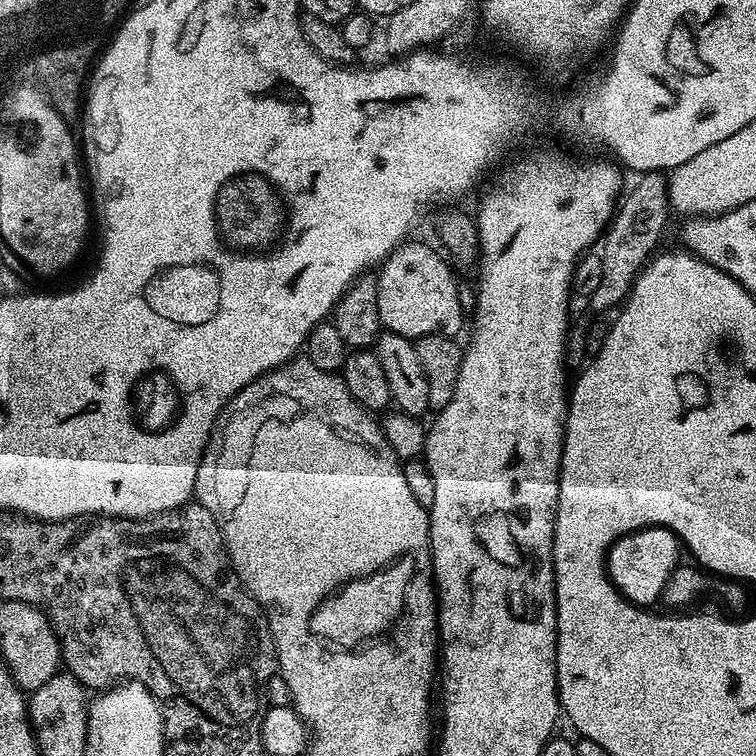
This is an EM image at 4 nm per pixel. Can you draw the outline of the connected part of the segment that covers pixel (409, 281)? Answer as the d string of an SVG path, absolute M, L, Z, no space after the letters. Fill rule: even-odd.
M412 243L401 244L379 265L376 285L381 325L413 342L435 332L455 337L466 320L466 314L459 305L458 276L452 273L453 265L430 245Z

